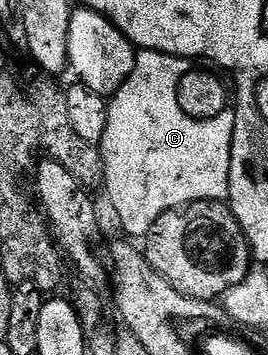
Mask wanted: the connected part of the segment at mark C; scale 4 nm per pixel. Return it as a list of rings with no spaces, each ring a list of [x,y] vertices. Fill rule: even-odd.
[[[136,51],[130,72],[122,84],[110,93],[107,100],[107,121],[99,152],[103,155],[101,169],[107,192],[113,196],[121,192],[121,202],[127,206],[121,220],[127,224],[131,219],[150,221],[153,214],[172,202],[188,200],[226,201],[227,178],[230,170],[230,146],[233,136],[234,114],[231,110],[216,112],[206,118],[190,116],[183,112],[175,97],[181,75],[180,57],[166,56],[164,52]]]

